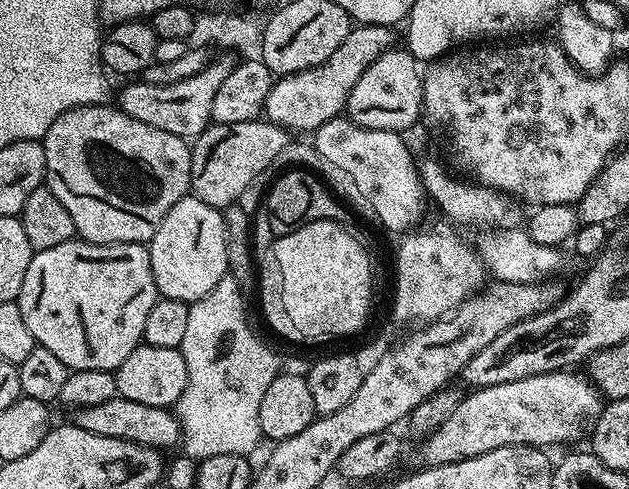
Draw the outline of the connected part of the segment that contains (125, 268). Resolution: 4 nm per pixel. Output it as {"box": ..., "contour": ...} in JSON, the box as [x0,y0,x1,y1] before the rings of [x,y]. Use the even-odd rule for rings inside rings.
{"box":[18,239,157,371],"contour":[[[73,239],[41,253],[33,252],[18,304],[36,344],[58,355],[69,370],[116,371],[142,344],[146,315],[150,315],[150,307],[154,307],[157,299],[154,271],[143,244],[89,245],[83,239]]]}

